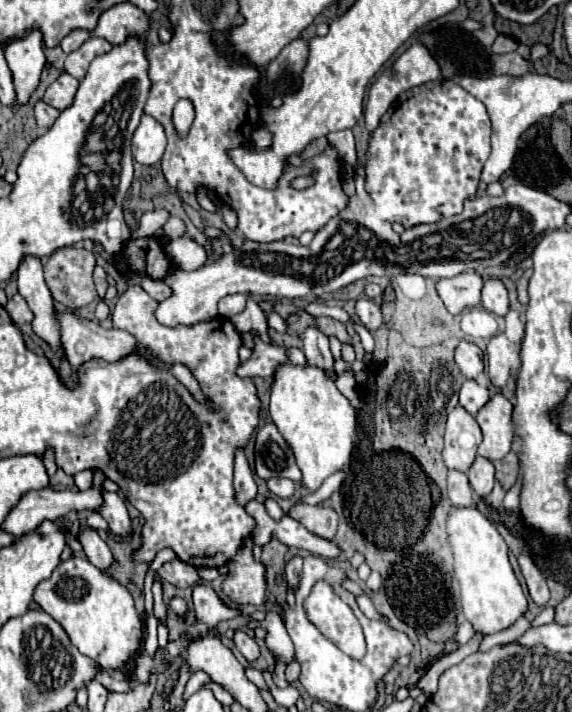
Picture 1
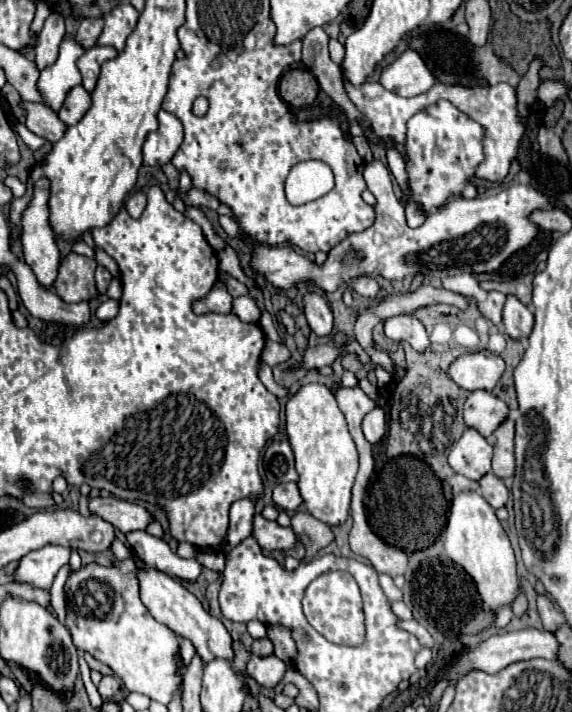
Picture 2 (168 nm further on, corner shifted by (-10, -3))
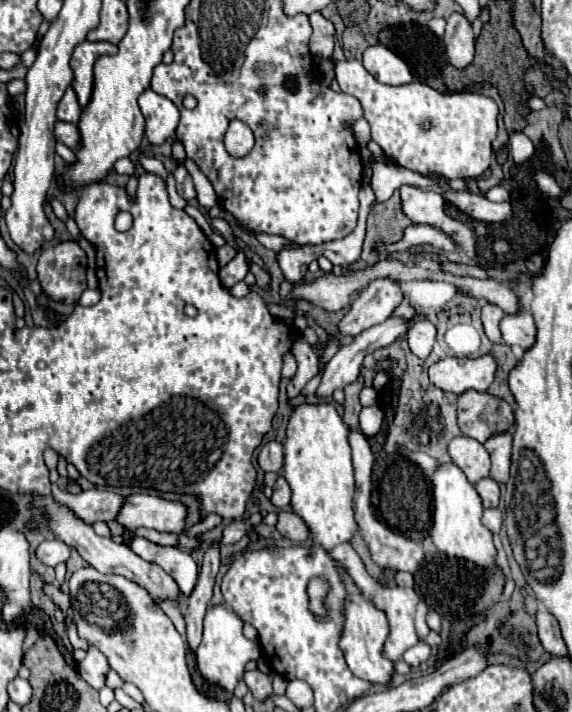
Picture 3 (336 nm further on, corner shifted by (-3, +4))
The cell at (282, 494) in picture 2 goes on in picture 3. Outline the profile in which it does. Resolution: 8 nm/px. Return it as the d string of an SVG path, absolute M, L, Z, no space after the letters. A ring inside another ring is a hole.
M279 476L277 482L275 482L275 486L273 486L271 502L273 502L273 506L277 506L277 508L285 508L285 506L289 506L289 502L291 502L291 488L289 488L289 484L287 484L287 480L285 480L283 476Z

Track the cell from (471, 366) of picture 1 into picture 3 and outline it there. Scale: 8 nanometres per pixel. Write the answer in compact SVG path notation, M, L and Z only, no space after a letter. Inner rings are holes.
M483 354L477 358L447 356L429 368L429 380L437 388L453 394L463 394L465 390L487 392L493 382L495 368L497 360L493 354Z

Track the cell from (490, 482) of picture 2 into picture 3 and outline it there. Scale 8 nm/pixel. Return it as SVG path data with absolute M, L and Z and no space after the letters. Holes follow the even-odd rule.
M493 478L479 480L475 484L475 490L479 492L485 508L491 508L491 506L497 506L499 504L499 484Z

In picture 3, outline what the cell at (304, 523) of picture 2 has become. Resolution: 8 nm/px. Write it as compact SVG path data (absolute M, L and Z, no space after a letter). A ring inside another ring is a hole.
M279 512L277 530L281 532L281 536L299 544L309 538L309 528L305 528L305 522L295 512Z

